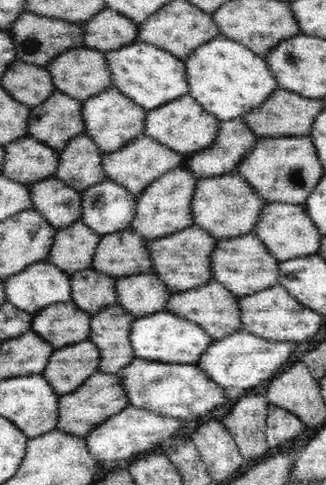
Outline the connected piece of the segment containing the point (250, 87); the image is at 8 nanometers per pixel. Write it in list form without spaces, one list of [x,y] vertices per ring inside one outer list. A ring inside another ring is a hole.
[[[222,36],[200,44],[190,54],[190,58],[186,58],[184,67],[186,67],[189,96],[192,96],[202,109],[220,121],[240,119],[240,116],[252,112],[254,108],[260,108],[264,100],[280,88],[277,85],[278,81],[270,73],[266,58]]]

